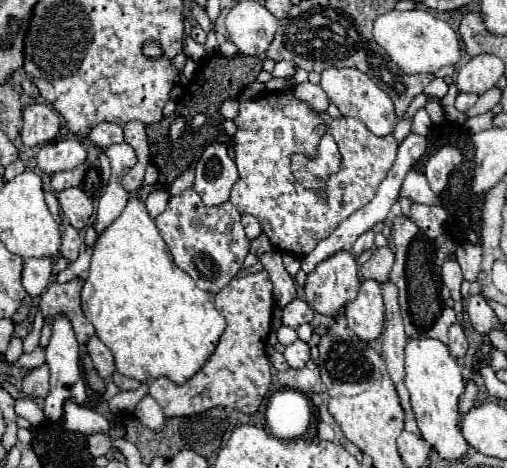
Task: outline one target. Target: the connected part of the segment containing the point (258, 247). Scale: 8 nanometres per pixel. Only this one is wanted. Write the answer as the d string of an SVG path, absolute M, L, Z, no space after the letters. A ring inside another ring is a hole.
M265 234L257 236L255 240L251 240L251 252L253 252L253 254L261 256L263 252L271 252L271 250L273 250L273 246L271 246L271 242L269 242L269 238L267 238Z

